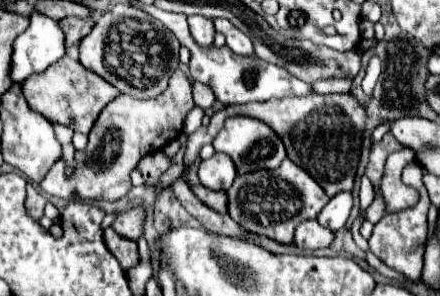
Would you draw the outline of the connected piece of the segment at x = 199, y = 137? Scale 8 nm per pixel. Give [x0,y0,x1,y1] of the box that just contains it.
[186,94,364,196]

